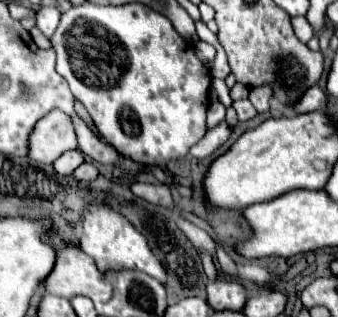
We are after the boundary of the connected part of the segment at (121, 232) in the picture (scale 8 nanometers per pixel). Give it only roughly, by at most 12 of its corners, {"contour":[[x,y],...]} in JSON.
{"contour":[[106,201],[84,213],[80,247],[100,269],[166,285],[148,239]]}

